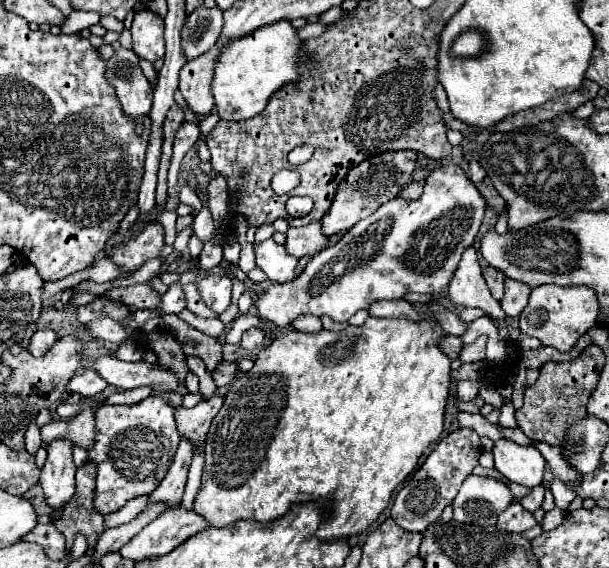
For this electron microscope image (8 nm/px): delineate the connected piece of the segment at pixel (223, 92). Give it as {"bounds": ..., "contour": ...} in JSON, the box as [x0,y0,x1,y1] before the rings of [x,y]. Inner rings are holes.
{"bounds":[211,19,305,121],"contour":[[[289,19],[265,25],[245,39],[231,41],[223,49],[219,63],[215,65],[211,83],[219,119],[245,121],[259,115],[273,93],[277,93],[285,85],[301,81],[301,67],[305,67],[305,59],[305,41],[299,37]]]}

